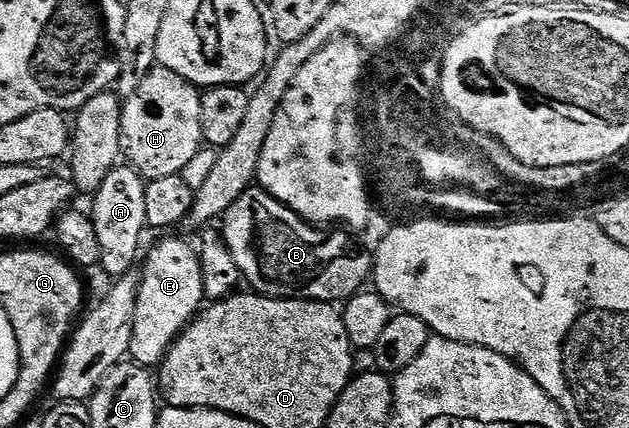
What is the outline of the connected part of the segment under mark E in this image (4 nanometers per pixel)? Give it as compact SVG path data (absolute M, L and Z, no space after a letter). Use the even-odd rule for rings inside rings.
M177 237L161 241L149 253L145 269L140 270L141 286L137 292L135 327L131 335L128 356L138 365L160 366L169 354L169 348L190 325L194 317L202 312L206 304L203 287L201 259L196 248ZM202 304L202 305L201 305Z

